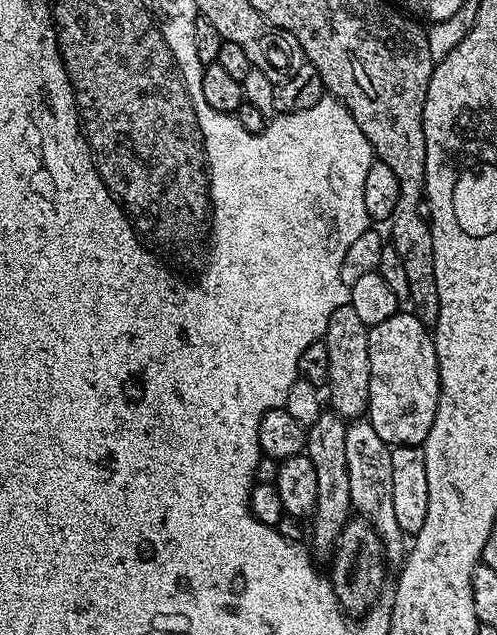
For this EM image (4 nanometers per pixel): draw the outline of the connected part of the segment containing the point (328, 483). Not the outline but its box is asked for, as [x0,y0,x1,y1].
[305,410,352,553]

